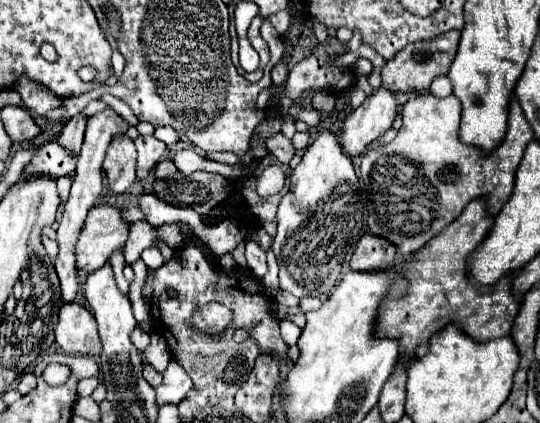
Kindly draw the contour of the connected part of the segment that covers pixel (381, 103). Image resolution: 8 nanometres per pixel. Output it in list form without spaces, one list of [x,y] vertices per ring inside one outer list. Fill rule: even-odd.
[[[378,87],[372,95],[366,97],[366,101],[354,109],[344,119],[340,145],[346,155],[362,155],[366,151],[366,145],[378,139],[386,129],[392,127],[392,121],[398,113],[396,93]]]

